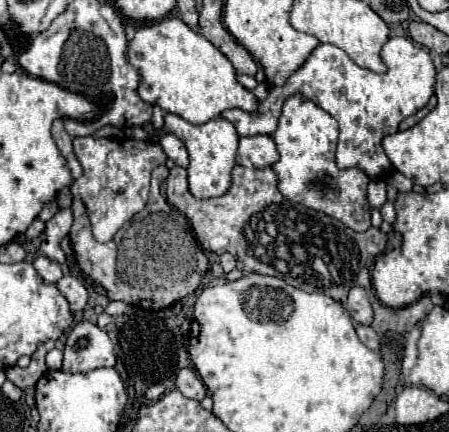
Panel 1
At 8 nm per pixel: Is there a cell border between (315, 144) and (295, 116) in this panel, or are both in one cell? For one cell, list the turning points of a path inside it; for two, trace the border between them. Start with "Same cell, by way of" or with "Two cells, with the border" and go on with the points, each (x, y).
Same cell, by way of (308, 139)

